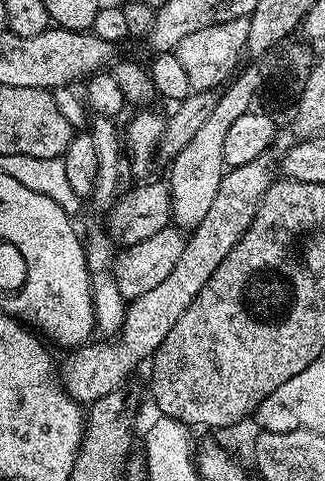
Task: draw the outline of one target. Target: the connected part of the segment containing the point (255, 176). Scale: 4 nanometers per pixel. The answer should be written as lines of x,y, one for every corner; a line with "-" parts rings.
259,158
248,163
246,167
230,168
223,175
222,180
219,181
218,195
212,202
211,209
207,212
207,217
204,217
203,221
200,221
199,225
191,231
185,242
183,253
179,253
179,261
175,261
175,269
171,269
171,273
167,273
167,278
159,285
155,285
155,289
151,289
148,293
143,293
143,297
132,300
126,306
125,323
119,332
120,339
123,337
121,349
113,348
114,344
109,341
96,341
97,343
89,341
76,348
70,354
73,356
70,357
69,364
65,367
65,383
63,379
63,387
78,405
94,403
99,401
99,397
107,397
107,393
118,390
118,387
121,385
119,383
124,365
131,360
148,360
157,351
163,341
163,337
167,337
167,333
171,333
175,321
179,321
179,317
185,312
187,305
195,299
199,289
209,280
211,273
223,261
223,257
239,242
253,220
254,213
257,211
257,200
261,199
271,182
270,176
266,176
269,167
265,162
264,158

